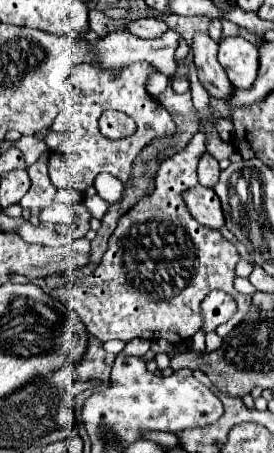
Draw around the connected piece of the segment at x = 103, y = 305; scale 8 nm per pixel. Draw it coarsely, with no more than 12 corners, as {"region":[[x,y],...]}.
{"region":[[207,136],[163,162],[91,276],[55,286],[101,342],[199,330],[233,286],[237,248],[195,222]]}

